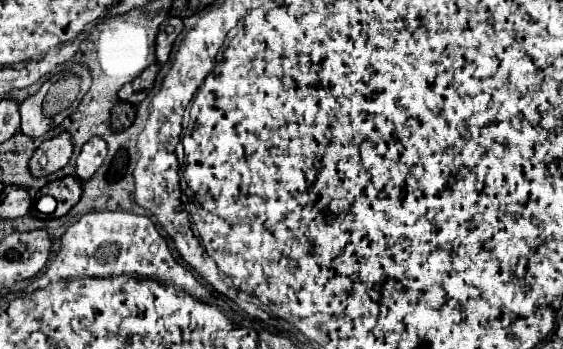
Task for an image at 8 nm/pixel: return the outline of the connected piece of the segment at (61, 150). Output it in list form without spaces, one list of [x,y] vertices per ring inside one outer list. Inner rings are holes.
[[[60,133],[60,135],[56,135],[56,137],[44,141],[42,147],[36,149],[34,155],[30,157],[30,163],[28,163],[30,173],[32,173],[34,177],[40,177],[40,175],[46,177],[46,175],[50,175],[50,173],[54,173],[54,171],[60,171],[60,169],[68,163],[68,159],[70,159],[70,155],[72,155],[72,149],[74,149],[74,147],[72,147],[72,141],[70,141],[68,133]],[[42,153],[46,153],[46,157],[48,157],[46,169],[40,169],[40,165],[38,165],[38,159],[40,159]]]

